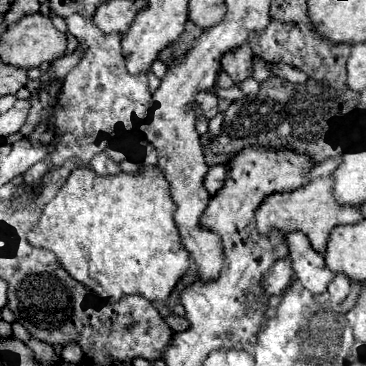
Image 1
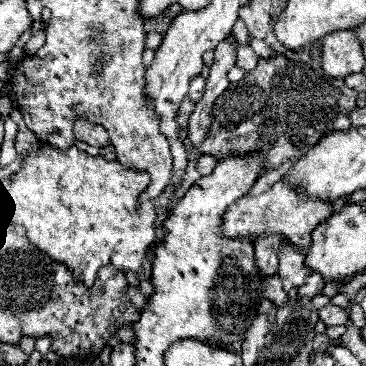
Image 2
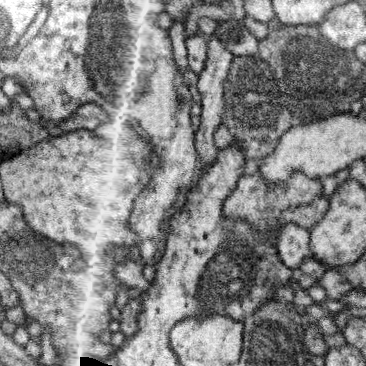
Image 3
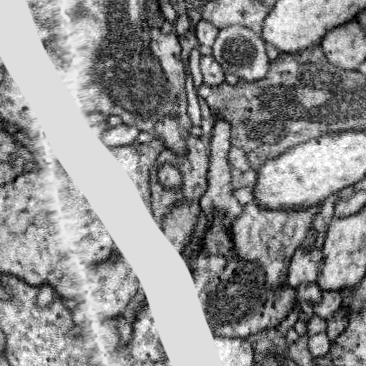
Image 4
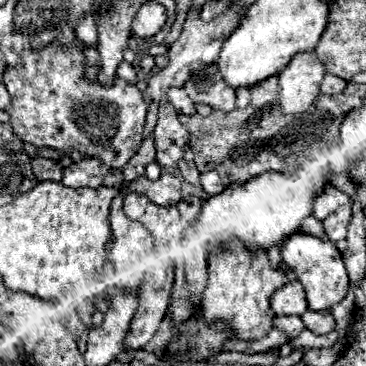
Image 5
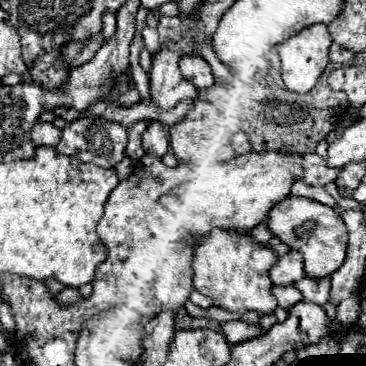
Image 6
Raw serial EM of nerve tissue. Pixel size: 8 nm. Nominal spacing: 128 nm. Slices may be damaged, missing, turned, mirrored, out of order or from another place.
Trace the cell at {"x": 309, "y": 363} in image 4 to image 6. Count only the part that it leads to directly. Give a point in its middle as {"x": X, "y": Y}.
{"x": 237, "y": 332}

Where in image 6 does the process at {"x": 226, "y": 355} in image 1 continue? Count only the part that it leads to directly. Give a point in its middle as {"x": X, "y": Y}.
{"x": 195, "y": 355}

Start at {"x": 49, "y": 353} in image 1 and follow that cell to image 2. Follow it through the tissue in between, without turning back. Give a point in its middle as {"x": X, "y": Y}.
{"x": 5, "y": 328}

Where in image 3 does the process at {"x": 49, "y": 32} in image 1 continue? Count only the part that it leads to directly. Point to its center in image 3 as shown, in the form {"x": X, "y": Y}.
{"x": 8, "y": 7}

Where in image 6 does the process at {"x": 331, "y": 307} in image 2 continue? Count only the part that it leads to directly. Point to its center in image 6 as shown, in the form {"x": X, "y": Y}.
{"x": 316, "y": 291}

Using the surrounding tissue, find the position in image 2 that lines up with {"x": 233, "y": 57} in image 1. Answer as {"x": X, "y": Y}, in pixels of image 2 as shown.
{"x": 223, "y": 37}

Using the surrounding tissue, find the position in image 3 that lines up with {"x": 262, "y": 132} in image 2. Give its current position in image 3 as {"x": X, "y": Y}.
{"x": 267, "y": 104}

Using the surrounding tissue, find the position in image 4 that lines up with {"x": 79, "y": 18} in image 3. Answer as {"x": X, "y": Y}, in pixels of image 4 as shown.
{"x": 90, "y": 23}

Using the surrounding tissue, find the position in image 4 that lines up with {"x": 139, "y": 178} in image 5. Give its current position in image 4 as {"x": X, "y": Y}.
{"x": 175, "y": 147}

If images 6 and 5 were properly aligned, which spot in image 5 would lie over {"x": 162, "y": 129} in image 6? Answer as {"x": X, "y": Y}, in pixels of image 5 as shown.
{"x": 147, "y": 148}

